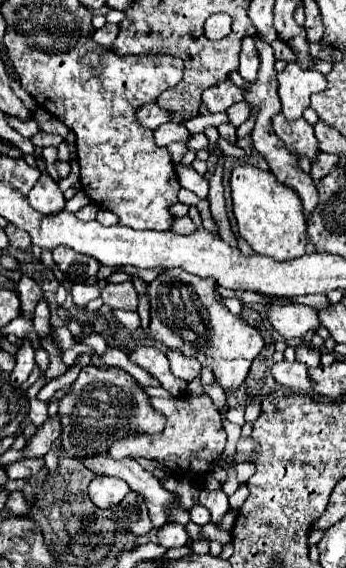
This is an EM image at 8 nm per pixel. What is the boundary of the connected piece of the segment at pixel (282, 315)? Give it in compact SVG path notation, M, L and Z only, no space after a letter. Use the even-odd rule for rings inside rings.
M303 304L267 306L267 320L287 340L303 338L311 328L313 330L319 328L315 308L303 306Z

